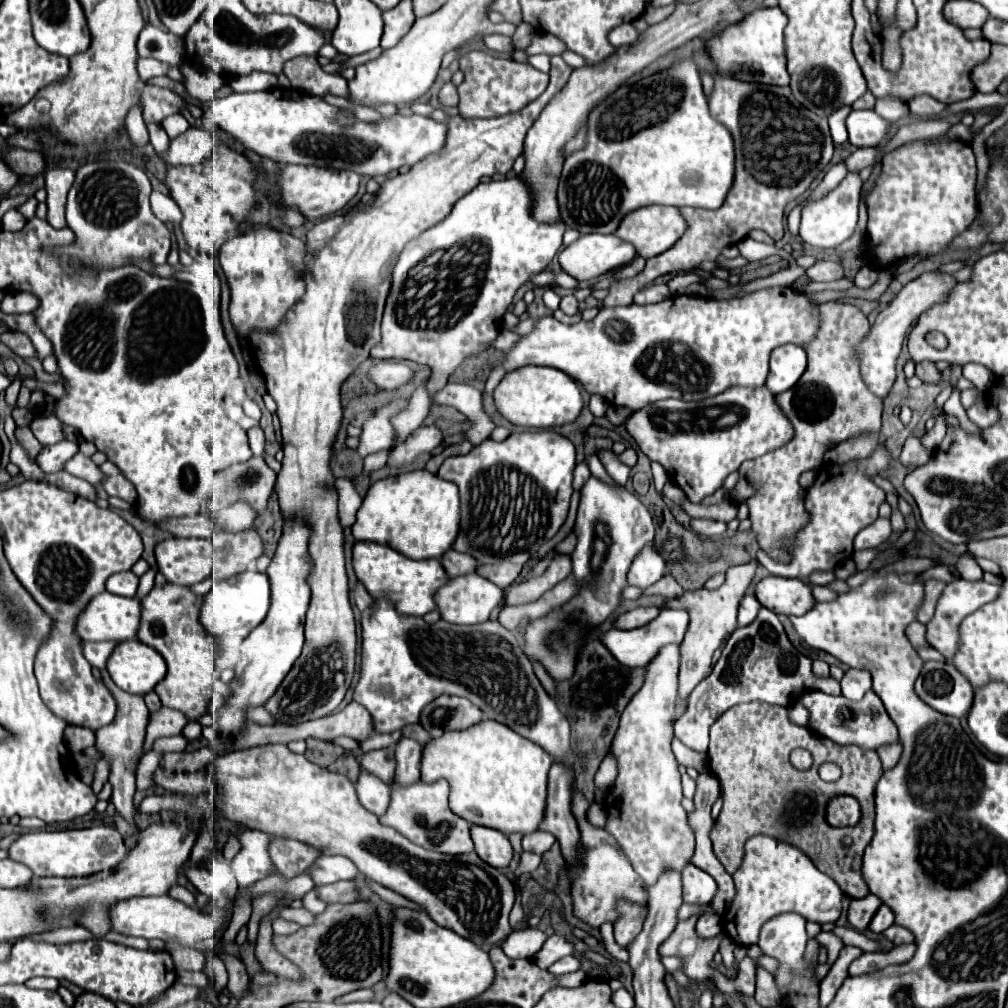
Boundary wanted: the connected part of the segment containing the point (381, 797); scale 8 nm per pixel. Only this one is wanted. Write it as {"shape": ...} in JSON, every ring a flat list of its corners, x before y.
{"shape":[[360,772,358,784,356,784,356,792,358,792,360,804,368,812,372,812,376,816,382,816,388,810,388,804,390,804,390,786,384,784,380,778,370,776,368,772]]}

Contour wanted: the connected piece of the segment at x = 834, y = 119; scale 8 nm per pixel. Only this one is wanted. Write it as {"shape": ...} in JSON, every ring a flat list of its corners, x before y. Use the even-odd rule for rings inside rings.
{"shape":[[843,106,836,110,836,112,833,112,828,119,832,140,837,145,842,145,848,141,848,132,845,121,851,111,851,106]]}

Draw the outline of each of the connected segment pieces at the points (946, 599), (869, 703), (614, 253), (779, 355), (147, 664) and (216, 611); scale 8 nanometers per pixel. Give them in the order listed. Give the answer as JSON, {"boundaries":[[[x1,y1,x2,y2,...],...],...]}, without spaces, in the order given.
{"boundaries":[[[958,578,958,580,954,580,954,582,946,584,946,588,944,588,944,592,940,594,940,600,938,600,938,604,936,604,934,618,926,624,928,644,932,644,946,660,950,660,950,658,956,654,956,650,958,650,958,638,960,638,958,628,960,628,962,620,964,620,968,614,976,612,976,610,978,610,980,606,984,606,986,602,992,602,992,600,998,596,998,592,1000,592,1000,586,988,584,988,582,984,582,984,580,980,580,980,582,966,582,966,580]],[[812,690,812,692,806,692,800,702,808,708,810,712,810,722,812,722,812,728,830,738,832,742,836,744,856,744,864,750,876,750,880,746,886,746,886,744,894,744,898,742,898,730,894,726,894,722,890,720,882,700,870,690,868,694,864,694,862,700,858,702,852,702,844,696,830,696,830,694,824,694,824,692,818,692,818,690]],[[582,234,558,256,562,270,580,282,622,268,634,258,634,246,614,234]],[[794,344,780,346,770,356,770,374,766,386,770,392,780,394,792,388,806,370,806,350]],[[126,640,110,654,106,670,120,690,144,696,166,676,166,662,154,648]],[[246,570,236,576,230,576,226,580,216,580,212,584,212,590,202,598,200,606,200,624,212,634,238,634,246,638,266,616,270,608,270,582,266,574,260,574,258,570]]]}

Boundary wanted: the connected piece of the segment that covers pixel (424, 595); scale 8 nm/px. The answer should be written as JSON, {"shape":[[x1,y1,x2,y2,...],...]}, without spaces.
{"shape":[[356,542,352,554,352,566,358,582,364,584,372,598,384,598,404,616,424,616,426,612,436,610,434,594,440,586,448,582,448,576,442,564,434,558,430,560,410,560,400,552,380,546,374,542]]}

